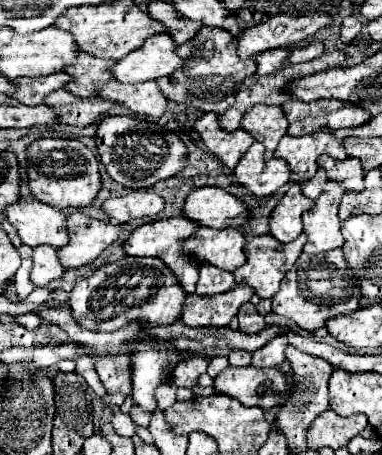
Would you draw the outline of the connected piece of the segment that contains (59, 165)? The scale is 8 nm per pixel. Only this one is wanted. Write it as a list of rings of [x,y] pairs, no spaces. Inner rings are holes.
[[[40,138],[28,148],[28,178],[32,194],[40,202],[48,202],[56,208],[82,208],[90,206],[102,190],[102,178],[98,172],[98,160],[92,152],[72,138]]]

